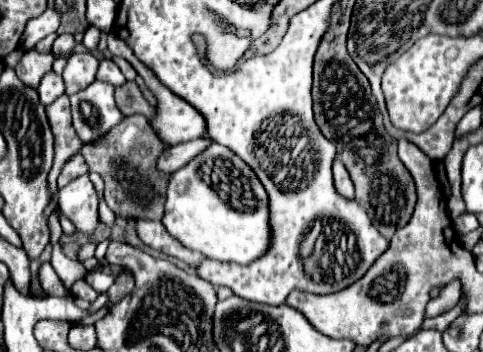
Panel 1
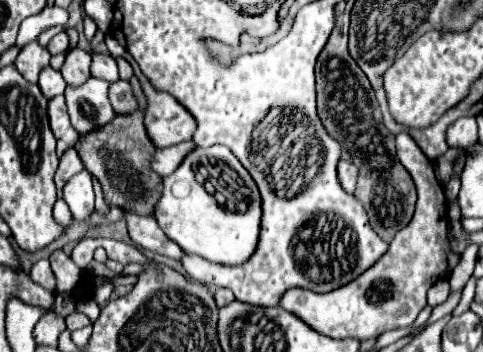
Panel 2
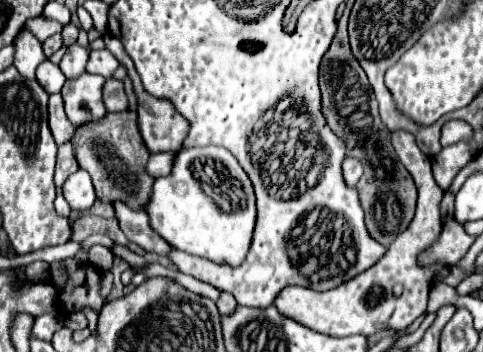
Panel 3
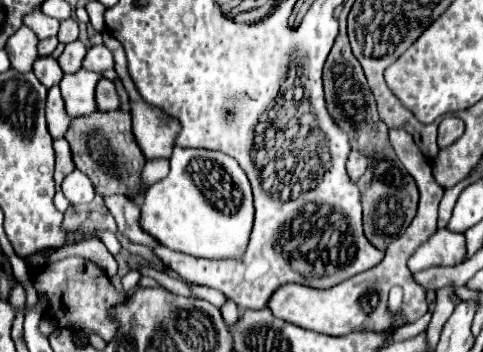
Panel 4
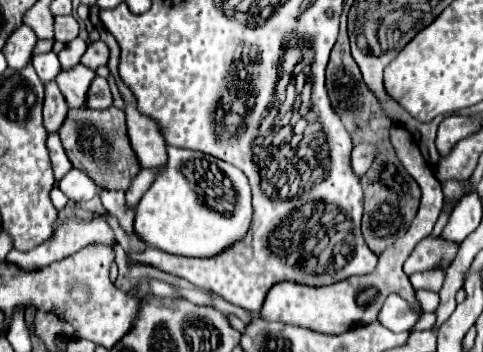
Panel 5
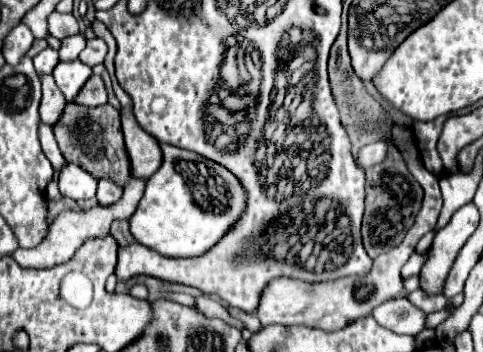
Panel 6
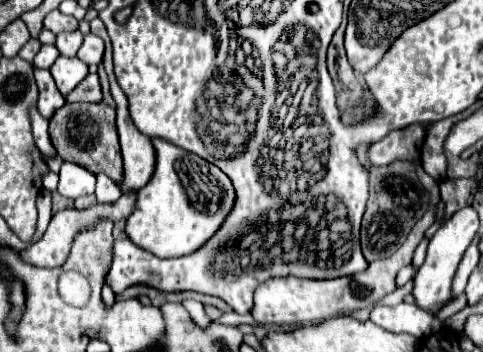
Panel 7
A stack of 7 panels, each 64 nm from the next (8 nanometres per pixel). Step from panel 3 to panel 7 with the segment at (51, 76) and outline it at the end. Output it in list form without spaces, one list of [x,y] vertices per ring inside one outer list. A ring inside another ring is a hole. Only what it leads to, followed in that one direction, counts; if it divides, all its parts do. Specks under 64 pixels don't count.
[[[42,44],[42,48],[38,50],[38,54],[36,54],[36,58],[34,58],[34,64],[36,64],[38,68],[50,68],[52,62],[54,62],[58,56],[60,56],[60,52],[58,52],[56,46]]]

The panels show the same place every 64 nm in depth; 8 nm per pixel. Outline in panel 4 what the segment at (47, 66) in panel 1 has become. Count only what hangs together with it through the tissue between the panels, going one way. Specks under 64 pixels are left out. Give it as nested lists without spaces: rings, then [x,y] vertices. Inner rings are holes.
[[[22,26],[18,32],[14,32],[8,38],[8,44],[4,48],[10,56],[10,66],[22,74],[30,72],[34,66],[34,60],[38,58],[36,46],[38,46],[38,38],[28,26]]]

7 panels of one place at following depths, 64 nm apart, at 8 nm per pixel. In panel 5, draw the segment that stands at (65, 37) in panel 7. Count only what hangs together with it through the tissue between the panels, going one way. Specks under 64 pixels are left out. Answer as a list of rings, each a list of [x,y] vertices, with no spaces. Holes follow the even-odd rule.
[[[74,38],[72,42],[68,42],[68,44],[62,48],[62,52],[58,54],[62,68],[72,68],[72,66],[76,66],[76,64],[80,62],[80,58],[82,58],[84,52],[86,52],[86,42],[84,42],[82,38]]]

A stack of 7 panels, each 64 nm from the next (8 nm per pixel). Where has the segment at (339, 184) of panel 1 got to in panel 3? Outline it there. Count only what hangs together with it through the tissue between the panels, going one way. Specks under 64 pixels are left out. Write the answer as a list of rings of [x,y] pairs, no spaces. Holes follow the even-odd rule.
[[[346,158],[344,160],[344,180],[348,186],[356,186],[356,182],[362,176],[362,164],[356,158]]]

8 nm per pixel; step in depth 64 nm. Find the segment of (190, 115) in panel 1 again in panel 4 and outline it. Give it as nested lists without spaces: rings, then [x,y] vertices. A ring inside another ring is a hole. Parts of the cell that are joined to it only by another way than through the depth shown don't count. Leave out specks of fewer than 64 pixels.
[[[108,30],[102,32],[102,38],[104,38],[104,44],[112,50],[112,56],[114,56],[114,70],[116,70],[118,78],[122,80],[122,84],[124,84],[128,96],[130,96],[132,132],[134,132],[134,136],[136,136],[136,144],[140,144],[140,150],[144,152],[144,158],[146,158],[146,160],[168,158],[170,152],[172,152],[172,148],[174,148],[174,138],[176,138],[176,134],[178,134],[178,130],[180,130],[180,124],[178,124],[174,118],[166,116],[162,110],[156,110],[156,108],[152,108],[150,104],[146,104],[146,102],[142,100],[142,96],[138,94],[138,90],[136,90],[132,78],[128,76],[128,70],[126,70],[126,56],[124,56],[124,48],[122,48],[122,44],[120,44]]]

